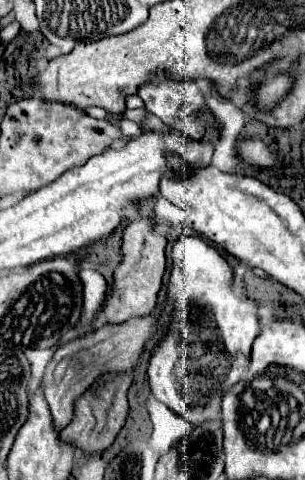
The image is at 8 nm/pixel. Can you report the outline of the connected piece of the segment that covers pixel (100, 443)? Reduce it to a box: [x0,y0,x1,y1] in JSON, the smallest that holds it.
[61,372,133,454]

